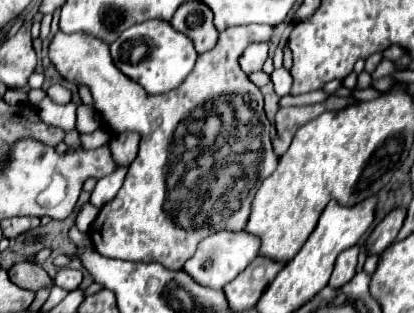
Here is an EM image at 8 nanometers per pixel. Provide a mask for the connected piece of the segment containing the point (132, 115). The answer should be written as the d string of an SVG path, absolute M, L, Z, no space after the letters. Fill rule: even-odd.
M265 24L233 26L223 30L215 48L197 58L197 64L187 76L185 84L181 84L177 92L167 92L165 96L149 96L149 92L145 92L137 82L123 76L113 66L109 46L103 40L95 40L93 36L85 34L65 34L61 30L51 38L51 64L61 74L61 78L69 76L69 82L73 82L75 86L87 86L91 90L95 108L99 110L105 128L113 134L125 130L141 132L139 154L129 166L121 190L111 202L101 208L99 216L89 228L89 238L103 256L139 263L158 262L169 270L181 270L185 260L193 256L199 240L209 236L211 230L241 230L247 224L251 202L259 188L259 182L277 168L279 158L275 156L271 146L269 120L263 114L261 92L239 68L237 58L251 42L269 40L271 34L273 26ZM223 94L243 94L249 98L253 106L251 120L255 120L253 126L259 128L259 152L251 152L251 162L239 168L235 164L235 158L231 158L229 162L231 168L223 170L221 164L221 180L217 180L217 188L205 188L205 192L199 196L195 196L197 192L193 192L193 196L189 196L191 200L185 200L185 204L167 204L171 138L175 136L177 126L195 108Z

